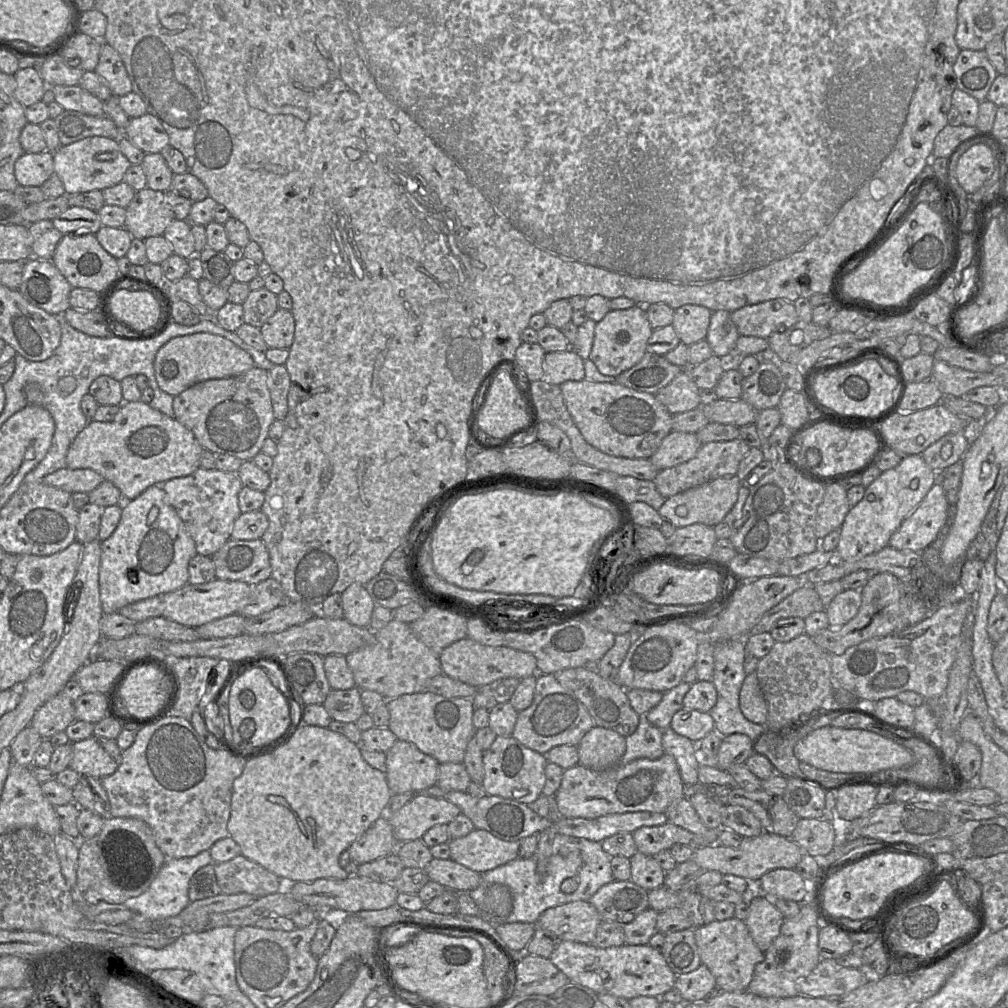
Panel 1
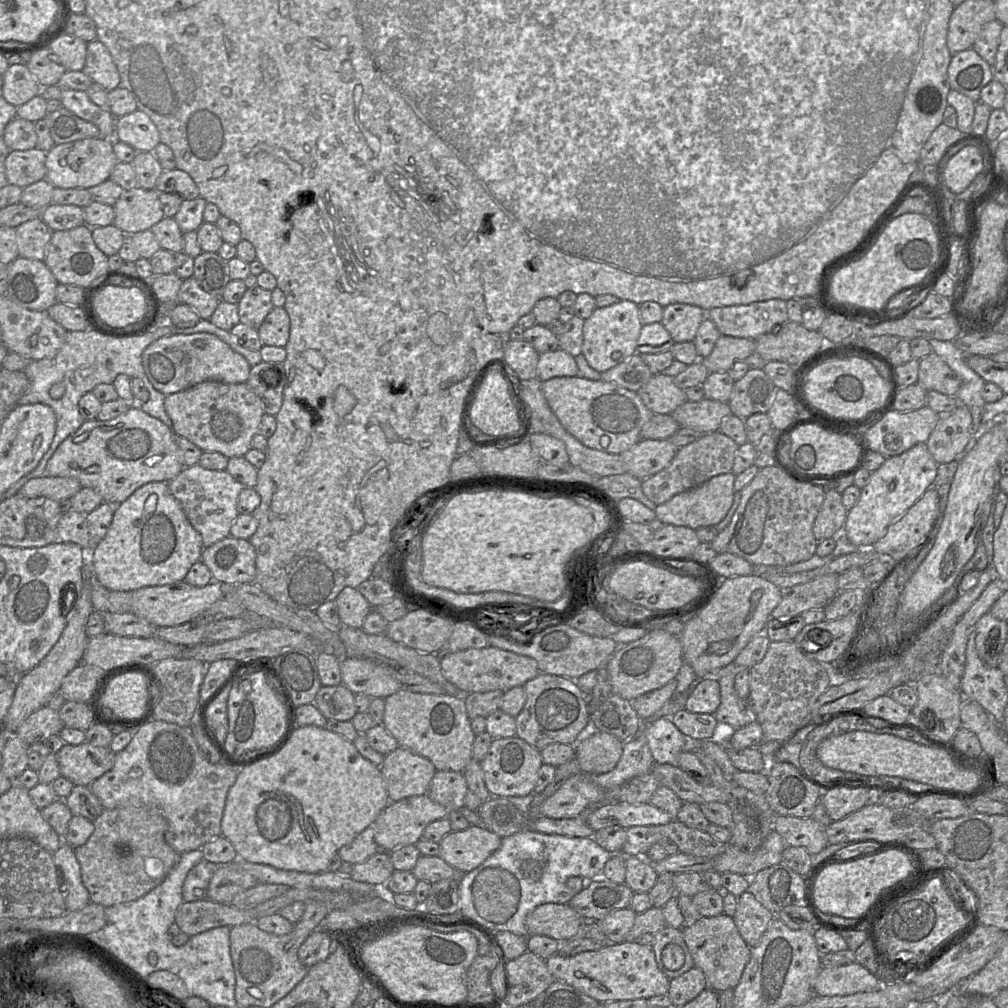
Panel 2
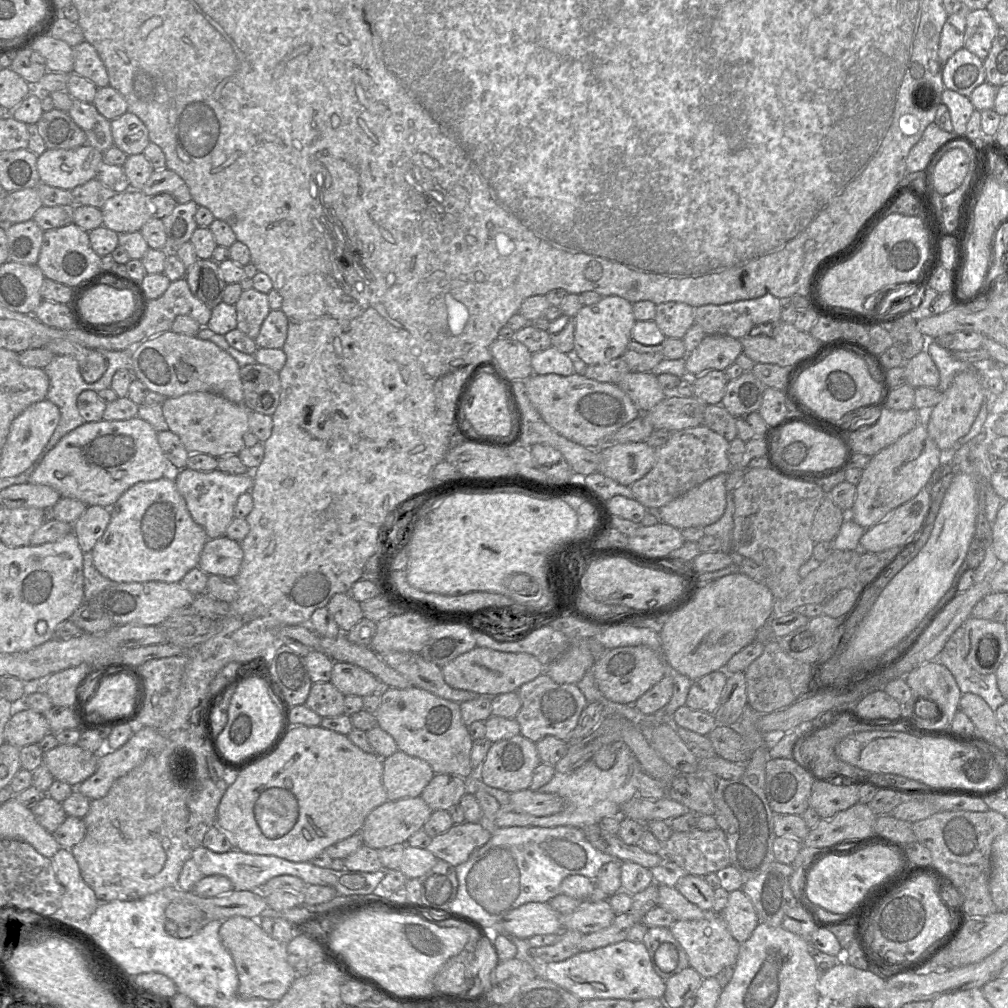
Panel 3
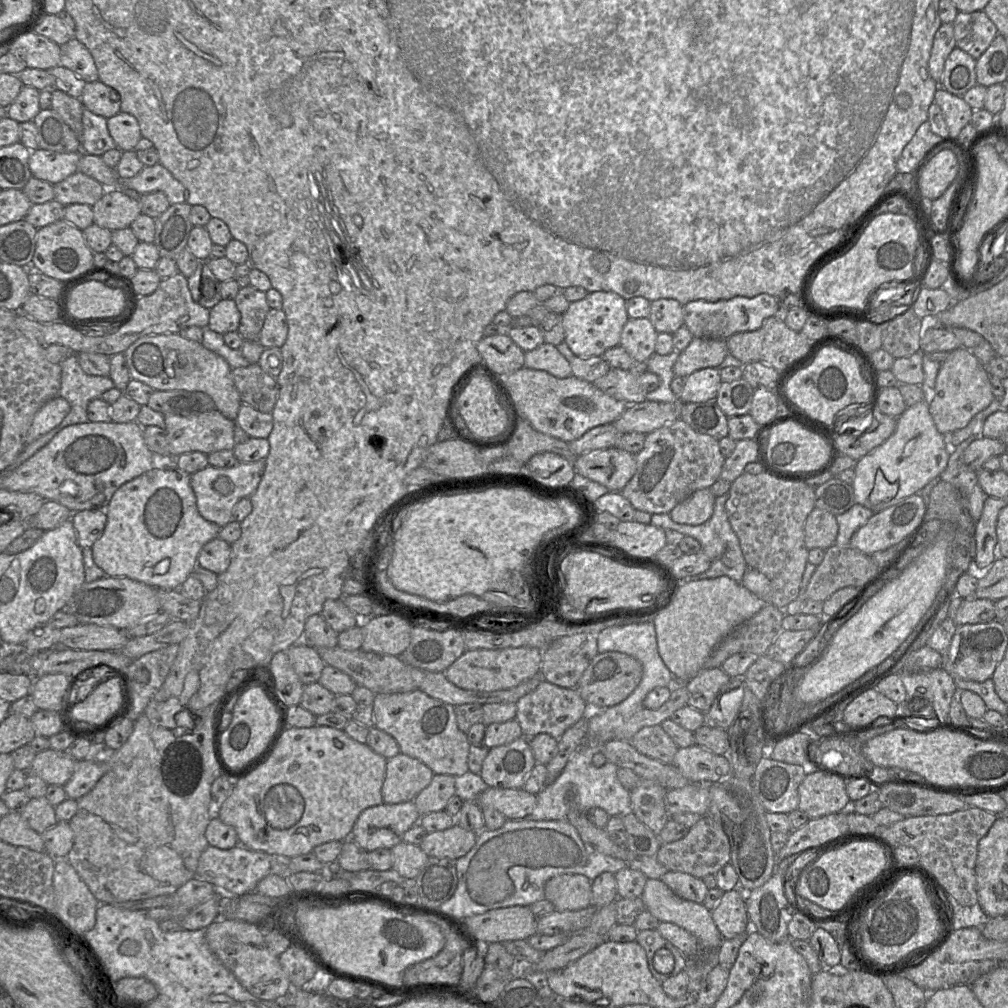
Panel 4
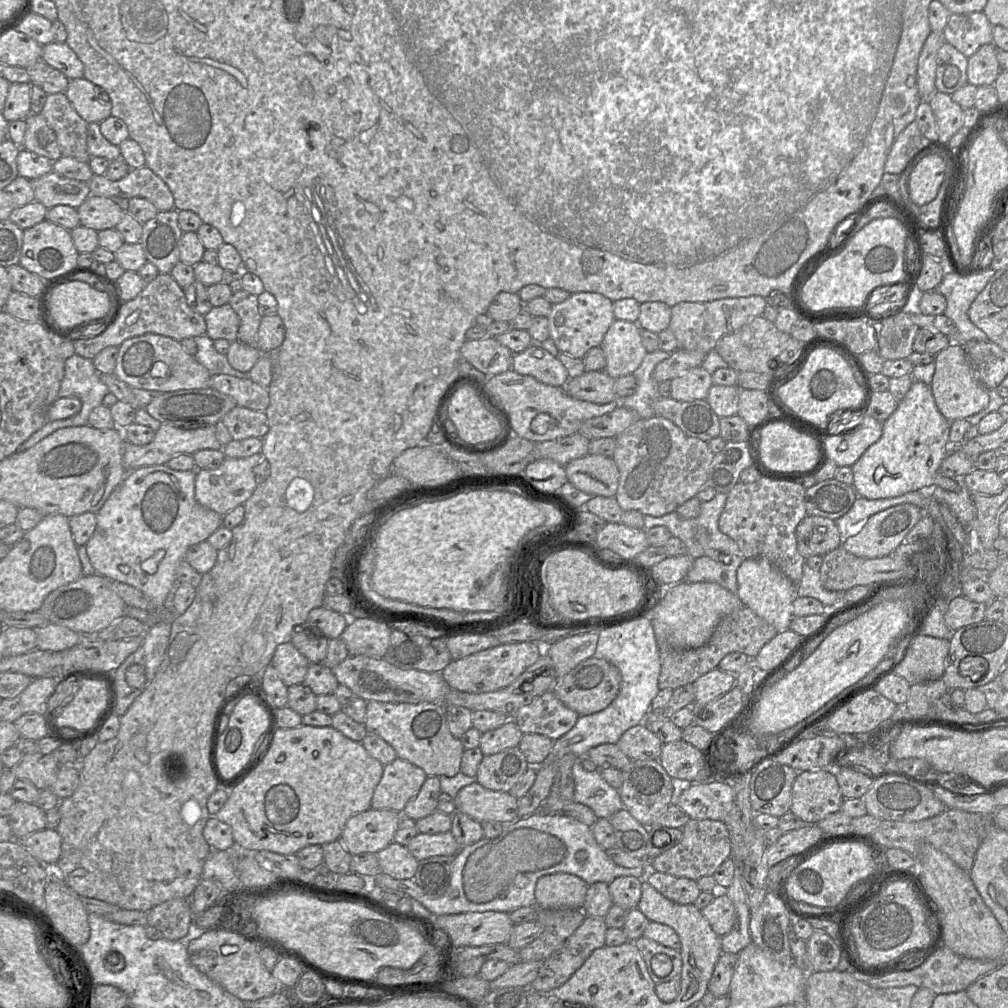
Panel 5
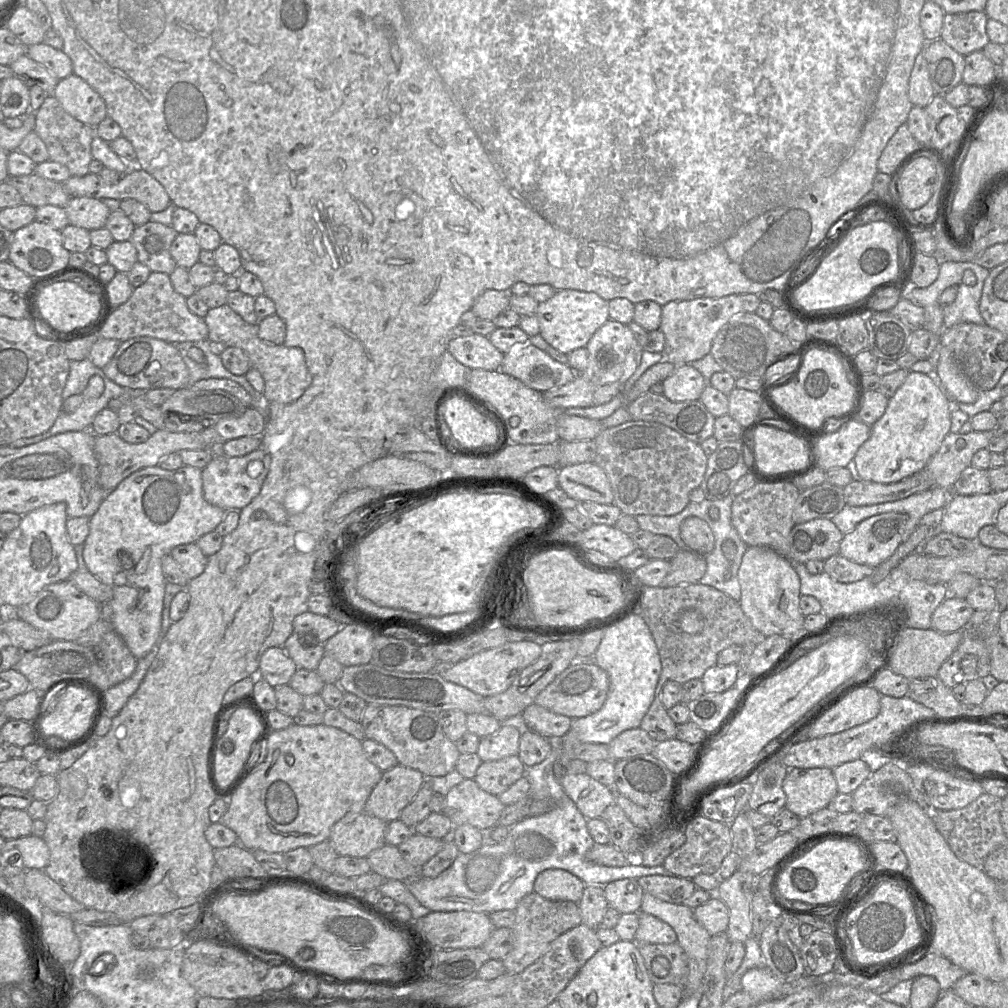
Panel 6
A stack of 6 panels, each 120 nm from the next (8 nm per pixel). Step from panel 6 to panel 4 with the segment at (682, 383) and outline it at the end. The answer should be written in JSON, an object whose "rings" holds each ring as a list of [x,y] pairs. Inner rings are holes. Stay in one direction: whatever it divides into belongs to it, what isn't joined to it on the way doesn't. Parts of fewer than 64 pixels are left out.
{"rings":[[[707,367],[685,377],[685,385],[679,395],[682,402],[705,402],[715,399],[722,383],[718,367]]]}

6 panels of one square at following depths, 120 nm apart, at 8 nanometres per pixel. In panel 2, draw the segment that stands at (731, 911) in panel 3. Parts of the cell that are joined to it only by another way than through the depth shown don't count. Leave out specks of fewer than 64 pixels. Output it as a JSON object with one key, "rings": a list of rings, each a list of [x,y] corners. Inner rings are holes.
{"rings":[[[750,891],[738,897],[733,919],[741,937],[750,948],[759,942],[774,917],[775,915],[763,906]]]}

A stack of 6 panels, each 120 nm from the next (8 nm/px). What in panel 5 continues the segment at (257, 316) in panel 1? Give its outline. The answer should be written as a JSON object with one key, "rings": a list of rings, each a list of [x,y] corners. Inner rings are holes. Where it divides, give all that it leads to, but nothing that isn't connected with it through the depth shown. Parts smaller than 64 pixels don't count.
{"rings":[[[240,290],[232,293],[228,303],[239,317],[238,340],[256,346],[256,334],[262,318],[258,297]]]}

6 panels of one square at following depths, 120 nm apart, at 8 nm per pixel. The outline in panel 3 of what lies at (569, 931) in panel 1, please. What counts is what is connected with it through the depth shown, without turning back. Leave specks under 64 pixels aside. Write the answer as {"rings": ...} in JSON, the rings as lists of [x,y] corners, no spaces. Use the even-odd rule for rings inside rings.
{"rings":[[[530,902],[509,912],[496,933],[529,939],[536,935],[560,934],[562,931],[562,917],[548,903]]]}

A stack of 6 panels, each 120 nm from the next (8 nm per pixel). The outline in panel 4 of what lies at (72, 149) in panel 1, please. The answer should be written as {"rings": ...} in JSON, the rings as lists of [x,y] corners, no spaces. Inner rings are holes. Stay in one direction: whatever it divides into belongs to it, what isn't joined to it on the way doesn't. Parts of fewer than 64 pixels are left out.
{"rings":[[[37,148],[31,150],[28,165],[32,176],[54,184],[77,171],[81,154],[82,150],[64,153]]]}

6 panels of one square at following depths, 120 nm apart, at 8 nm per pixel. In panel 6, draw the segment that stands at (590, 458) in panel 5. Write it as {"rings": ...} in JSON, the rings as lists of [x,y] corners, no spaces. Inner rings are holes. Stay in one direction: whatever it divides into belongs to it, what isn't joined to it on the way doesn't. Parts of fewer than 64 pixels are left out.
{"rings":[[[595,462],[558,466],[558,486],[579,502],[614,502],[606,472]]]}

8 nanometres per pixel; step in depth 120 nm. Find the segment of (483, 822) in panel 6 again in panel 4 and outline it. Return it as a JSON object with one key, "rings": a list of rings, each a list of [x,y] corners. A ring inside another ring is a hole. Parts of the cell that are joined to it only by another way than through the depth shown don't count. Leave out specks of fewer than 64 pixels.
{"rings":[[[488,787],[476,802],[482,807],[493,807],[507,820],[522,820],[531,814],[537,804],[537,796],[521,789],[498,789]]]}

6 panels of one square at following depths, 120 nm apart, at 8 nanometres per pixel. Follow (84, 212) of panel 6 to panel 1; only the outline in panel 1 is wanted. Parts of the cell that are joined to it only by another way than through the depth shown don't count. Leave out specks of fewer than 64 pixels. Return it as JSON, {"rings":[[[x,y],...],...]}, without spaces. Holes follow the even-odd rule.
{"rings":[[[148,187],[135,192],[126,209],[124,228],[133,238],[145,240],[163,235],[167,226],[175,219],[164,199],[164,192]]]}

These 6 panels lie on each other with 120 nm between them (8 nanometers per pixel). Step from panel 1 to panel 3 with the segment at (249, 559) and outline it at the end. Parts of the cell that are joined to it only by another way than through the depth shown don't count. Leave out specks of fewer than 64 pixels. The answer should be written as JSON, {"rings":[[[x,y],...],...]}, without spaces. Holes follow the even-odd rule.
{"rings":[[[223,535],[207,540],[198,567],[207,575],[235,578],[240,571],[243,555],[240,542]]]}

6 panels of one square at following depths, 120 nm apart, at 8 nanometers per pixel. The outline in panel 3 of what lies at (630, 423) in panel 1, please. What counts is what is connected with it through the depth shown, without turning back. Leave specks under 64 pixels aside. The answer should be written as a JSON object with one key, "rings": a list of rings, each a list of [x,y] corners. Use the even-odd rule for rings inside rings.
{"rings":[[[532,374],[525,380],[526,393],[543,420],[567,439],[592,449],[612,443],[613,434],[642,412],[617,384],[599,382],[584,374]]]}

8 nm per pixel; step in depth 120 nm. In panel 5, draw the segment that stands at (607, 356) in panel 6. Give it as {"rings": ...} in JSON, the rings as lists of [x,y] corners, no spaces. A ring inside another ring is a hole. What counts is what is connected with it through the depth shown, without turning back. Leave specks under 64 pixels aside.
{"rings":[[[616,319],[612,323],[599,347],[606,358],[604,371],[614,379],[632,374],[647,353],[639,325],[625,320]]]}

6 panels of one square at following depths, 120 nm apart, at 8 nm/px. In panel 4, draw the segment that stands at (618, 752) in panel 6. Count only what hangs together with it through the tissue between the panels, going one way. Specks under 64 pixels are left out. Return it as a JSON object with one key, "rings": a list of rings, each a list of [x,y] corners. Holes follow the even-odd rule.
{"rings":[[[661,725],[642,728],[630,739],[630,743],[643,755],[667,765],[673,765],[678,751],[678,746]]]}

